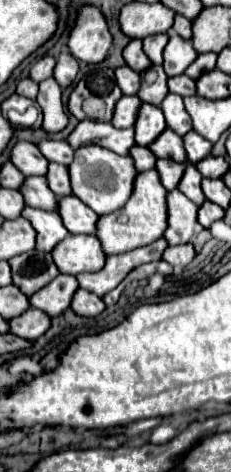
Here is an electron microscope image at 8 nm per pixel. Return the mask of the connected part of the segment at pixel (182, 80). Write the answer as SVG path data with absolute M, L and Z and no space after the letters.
M186 74L172 76L172 78L168 78L168 90L174 92L174 94L180 94L180 96L194 96L196 94L196 84Z

